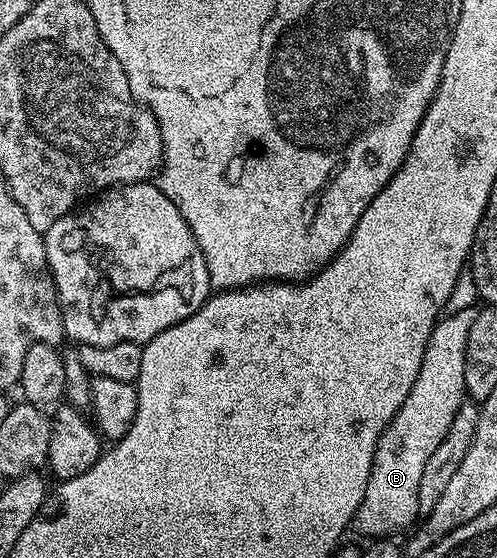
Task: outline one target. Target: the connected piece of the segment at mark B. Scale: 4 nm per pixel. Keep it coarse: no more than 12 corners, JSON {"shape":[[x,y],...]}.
{"shape":[[476,307],[434,323],[377,443],[352,531],[418,519],[423,466],[466,399]]}

